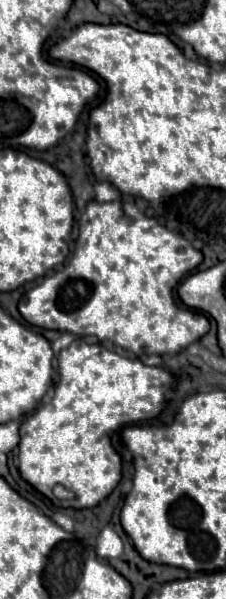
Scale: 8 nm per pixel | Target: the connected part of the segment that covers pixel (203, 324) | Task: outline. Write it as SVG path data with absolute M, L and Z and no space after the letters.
M91 201L85 209L85 213L81 215L79 219L79 235L77 235L77 241L75 241L75 251L73 251L73 257L71 261L61 269L61 271L55 271L53 275L47 275L43 279L43 283L39 283L37 287L33 287L27 295L21 297L17 309L19 313L23 315L23 319L35 327L41 327L41 329L53 329L53 331L67 331L67 333L73 333L73 335L79 335L79 337L97 337L99 341L111 341L113 345L129 351L129 353L135 353L135 355L141 355L141 347L143 347L143 355L165 355L165 353L179 353L183 351L187 345L199 341L207 331L209 331L209 319L199 313L199 311L191 311L187 307L181 307L175 303L173 299L173 287L179 285L179 281L183 279L185 273L193 271L199 263L201 263L203 255L201 251L193 249L189 245L189 241L185 241L181 235L161 227L155 219L149 219L145 217L137 207L135 203L127 203L127 209L121 201L113 201L113 203L97 203L97 201Z

